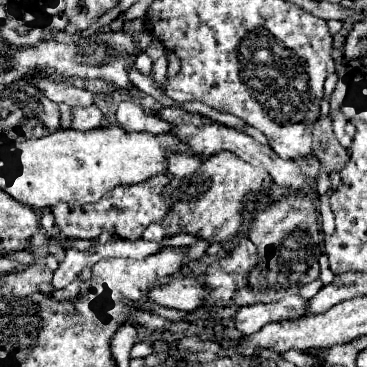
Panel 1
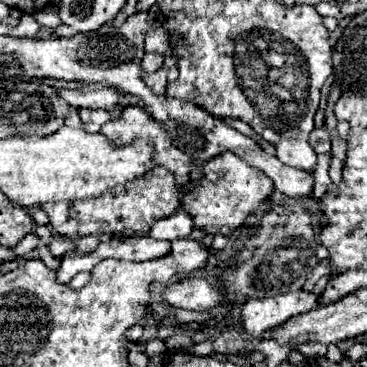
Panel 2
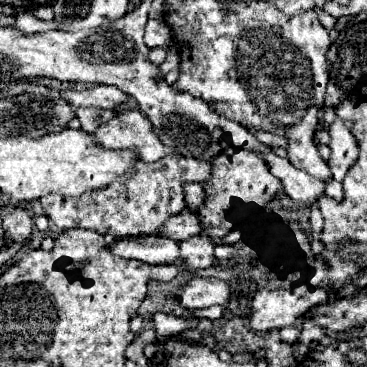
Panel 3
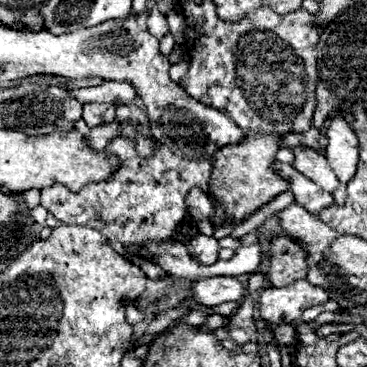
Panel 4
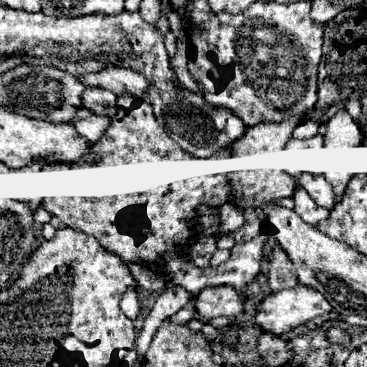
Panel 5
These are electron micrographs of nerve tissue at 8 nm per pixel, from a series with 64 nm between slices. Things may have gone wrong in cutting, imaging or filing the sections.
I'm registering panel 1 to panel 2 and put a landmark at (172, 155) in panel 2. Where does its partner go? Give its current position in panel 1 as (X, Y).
(171, 154)

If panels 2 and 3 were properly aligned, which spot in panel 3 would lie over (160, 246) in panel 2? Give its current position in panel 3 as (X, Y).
(161, 246)

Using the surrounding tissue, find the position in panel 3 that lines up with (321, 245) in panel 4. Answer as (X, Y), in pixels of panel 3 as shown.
(318, 239)

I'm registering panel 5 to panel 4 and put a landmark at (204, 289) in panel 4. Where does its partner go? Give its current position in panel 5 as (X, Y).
(196, 299)

